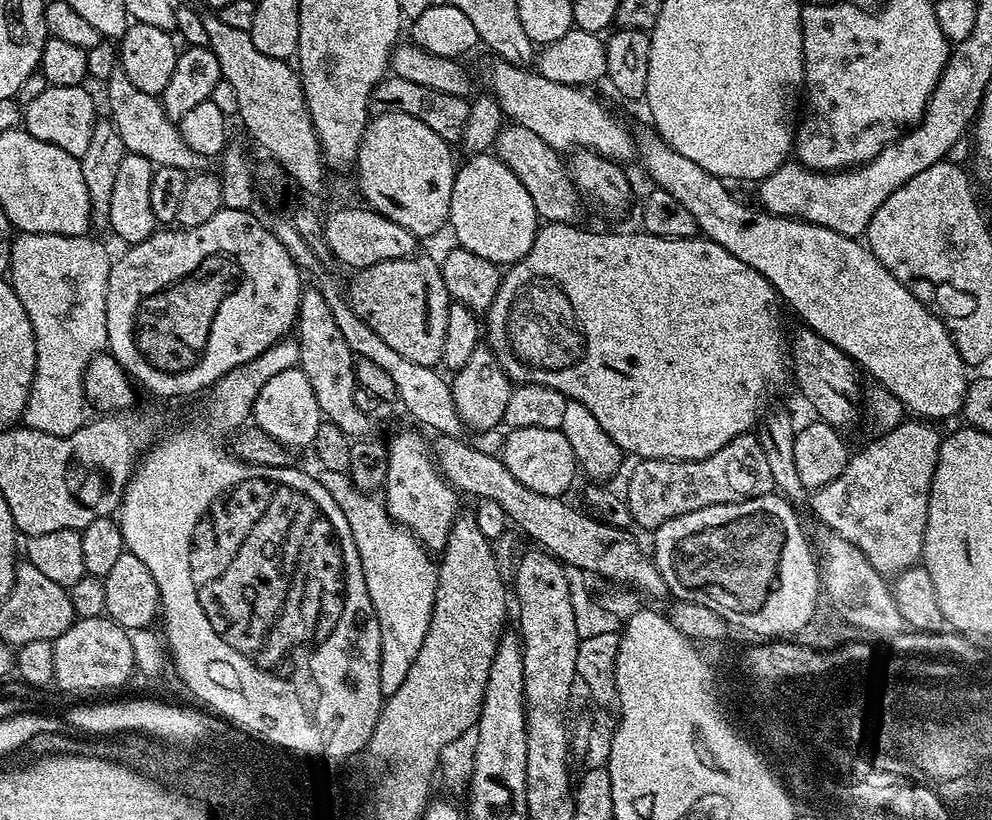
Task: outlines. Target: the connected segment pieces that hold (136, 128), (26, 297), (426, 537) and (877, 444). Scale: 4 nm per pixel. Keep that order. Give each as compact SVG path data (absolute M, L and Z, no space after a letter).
M119 66L106 81L106 88L108 88L109 112L107 115L118 130L118 138L122 138L127 151L142 154L142 158L146 158L153 166L161 168L174 166L185 174L205 167L205 157L194 154L194 150L186 146L179 127L166 114L160 96L151 96L138 90L138 86L134 86L134 82L126 78L126 74Z
M22 232L12 242L12 262L10 265L10 283L14 294L18 294L18 302L22 302L22 310L26 310L26 318L30 318L30 326L34 330L34 346L36 347L36 365L34 366L34 382L30 386L28 401L24 407L22 417L23 427L42 430L42 434L55 436L69 436L83 428L86 423L84 408L86 397L84 394L84 375L88 363L96 356L101 355L108 348L108 335L106 334L106 286L110 278L113 257L96 240L91 240L91 235L63 236L62 234L42 234L41 232Z
M400 432L387 441L388 473L382 489L382 503L396 523L420 539L429 553L439 554L448 545L450 530L462 511L457 489L444 479L433 449L416 432Z
M905 419L865 448L855 449L842 474L811 493L813 514L829 524L831 531L858 546L881 574L899 574L917 567L924 555L930 486L942 439L941 433L932 428L931 423Z

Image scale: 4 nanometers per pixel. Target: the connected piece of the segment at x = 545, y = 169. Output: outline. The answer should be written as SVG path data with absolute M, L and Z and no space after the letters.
M511 122L505 123L500 129L499 148L499 160L517 175L518 181L529 191L541 221L570 224L577 219L575 216L580 212L582 197L574 186L572 175L569 174L567 163L561 153L542 142L542 138L534 134L534 130L526 130L526 126Z

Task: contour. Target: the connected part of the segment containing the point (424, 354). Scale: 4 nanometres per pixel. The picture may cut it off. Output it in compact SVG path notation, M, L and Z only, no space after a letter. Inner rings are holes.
M425 254L383 260L355 273L352 285L347 285L346 299L352 312L402 358L418 362L418 366L436 366L442 361L442 346L446 342L446 314L450 297L446 282L442 282L439 263Z

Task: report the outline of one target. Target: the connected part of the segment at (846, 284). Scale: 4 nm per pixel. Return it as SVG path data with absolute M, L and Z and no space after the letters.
M647 131L642 134L639 133L638 136L638 160L644 163L644 168L648 171L649 178L653 180L651 183L655 187L666 190L666 194L671 194L673 198L678 198L678 202L682 202L682 206L686 206L686 210L690 210L690 214L694 214L694 222L698 222L703 239L718 242L718 246L730 250L730 254L734 254L734 258L738 258L738 262L746 262L746 266L758 270L758 274L762 274L762 278L766 278L770 282L770 286L776 291L777 297L785 305L788 303L800 315L799 323L803 327L814 330L826 342L838 346L838 350L845 352L863 371L865 368L870 375L876 378L875 383L879 387L885 388L890 394L894 394L913 417L923 418L928 422L937 422L936 420L944 420L947 416L954 415L955 412L957 415L963 409L964 395L970 383L969 369L966 367L964 359L958 354L946 326L937 316L932 315L932 311L925 304L918 302L918 298L914 298L914 294L910 294L910 290L906 290L906 286L902 286L898 282L898 278L894 278L894 274L890 274L890 270L886 270L886 266L882 266L882 262L878 262L878 258L874 258L874 254L868 249L867 243L851 236L838 234L826 226L811 224L808 220L798 220L790 216L773 216L772 213L765 212L759 206L751 208L750 205L743 204L742 201L736 200L735 194L728 189L731 187L720 177L702 170L702 166L698 166L698 162L690 162L690 158L678 154L678 150L674 150L669 146L655 131Z

